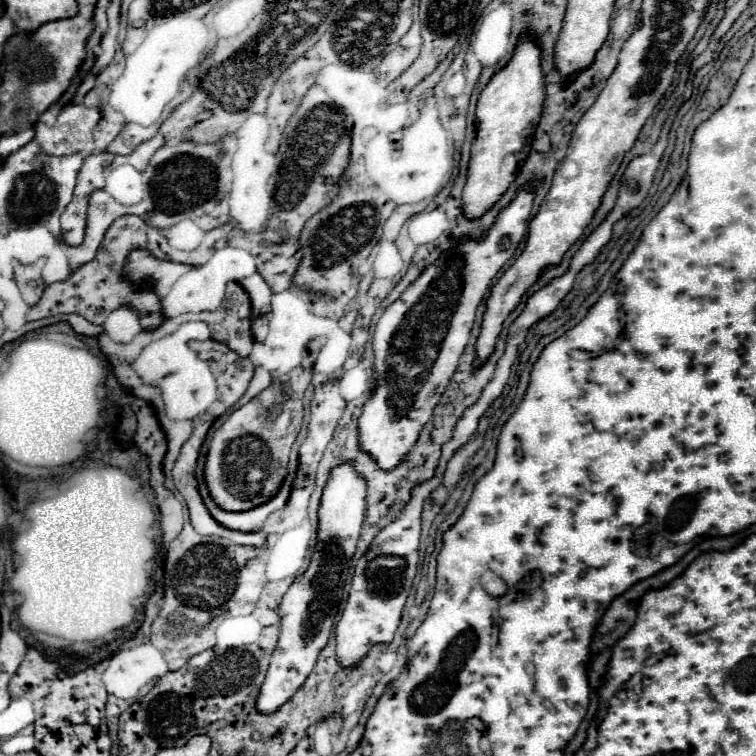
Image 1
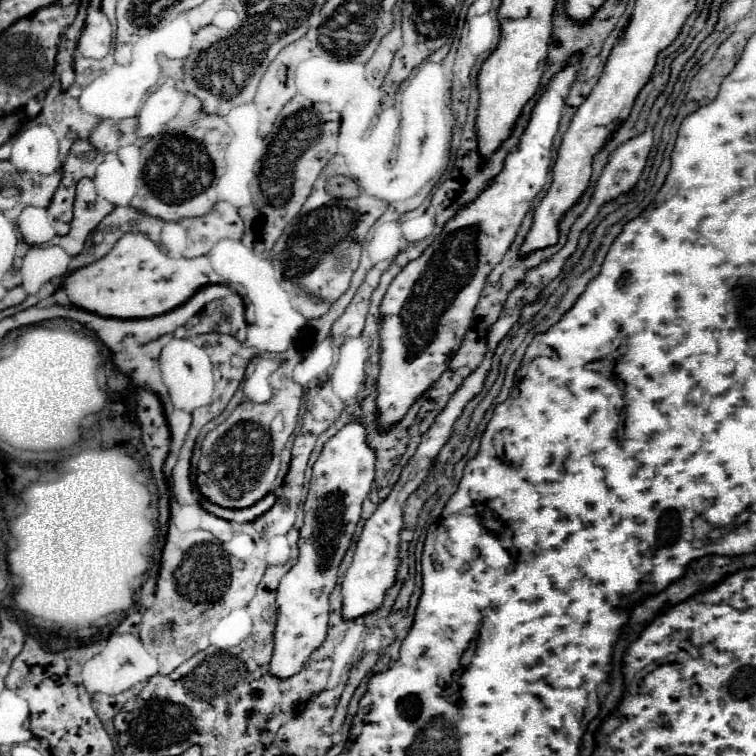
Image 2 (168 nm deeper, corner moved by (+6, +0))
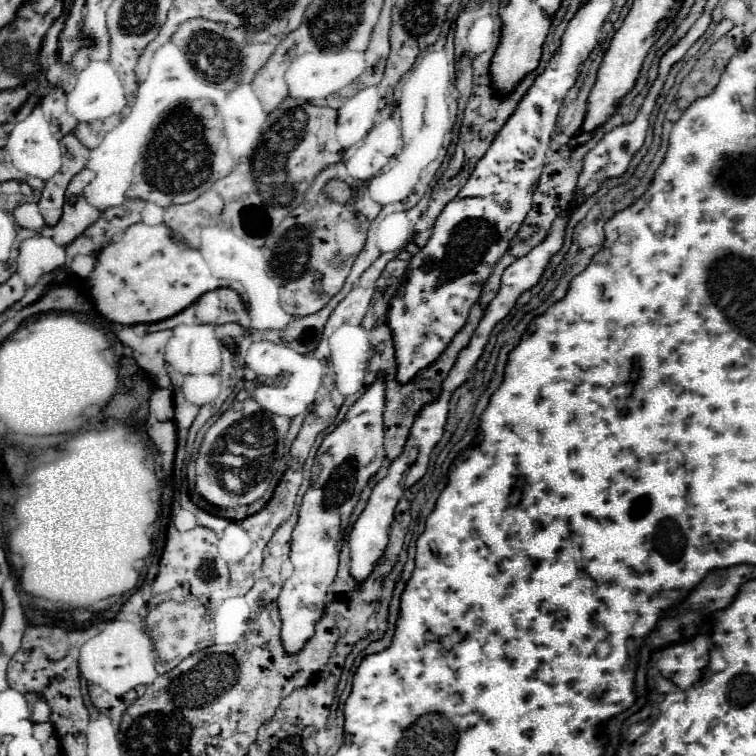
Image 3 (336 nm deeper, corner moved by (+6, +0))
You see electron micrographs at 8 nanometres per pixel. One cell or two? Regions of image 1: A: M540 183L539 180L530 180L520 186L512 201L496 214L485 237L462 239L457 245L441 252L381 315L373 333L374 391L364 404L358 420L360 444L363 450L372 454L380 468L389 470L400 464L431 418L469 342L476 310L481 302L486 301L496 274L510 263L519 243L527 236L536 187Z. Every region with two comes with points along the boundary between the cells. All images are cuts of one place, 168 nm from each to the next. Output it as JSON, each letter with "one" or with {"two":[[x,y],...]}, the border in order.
{"A":"one"}

